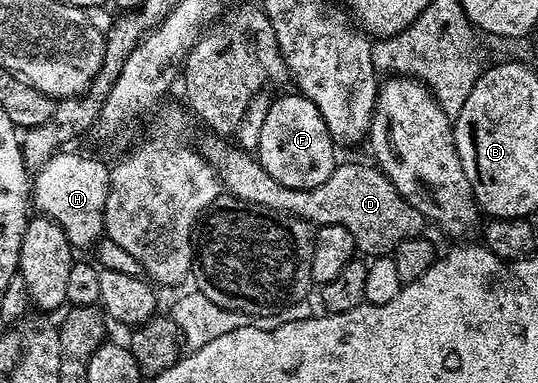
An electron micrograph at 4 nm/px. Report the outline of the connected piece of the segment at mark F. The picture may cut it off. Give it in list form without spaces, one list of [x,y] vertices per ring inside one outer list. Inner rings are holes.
[[[290,93],[272,98],[269,109],[265,113],[265,125],[261,125],[261,137],[257,148],[259,164],[272,177],[277,177],[281,185],[289,185],[297,189],[313,189],[333,173],[337,166],[335,159],[336,144],[331,138],[329,129],[317,113],[317,105],[304,95]]]

